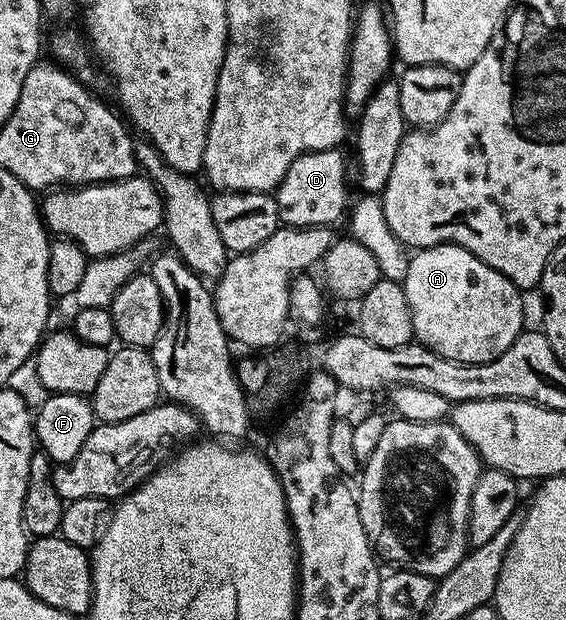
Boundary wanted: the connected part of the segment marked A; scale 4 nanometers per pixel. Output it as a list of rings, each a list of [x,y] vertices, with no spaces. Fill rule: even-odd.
[[[458,244],[414,251],[403,283],[416,343],[424,344],[443,358],[460,364],[491,362],[523,331],[522,289]]]

